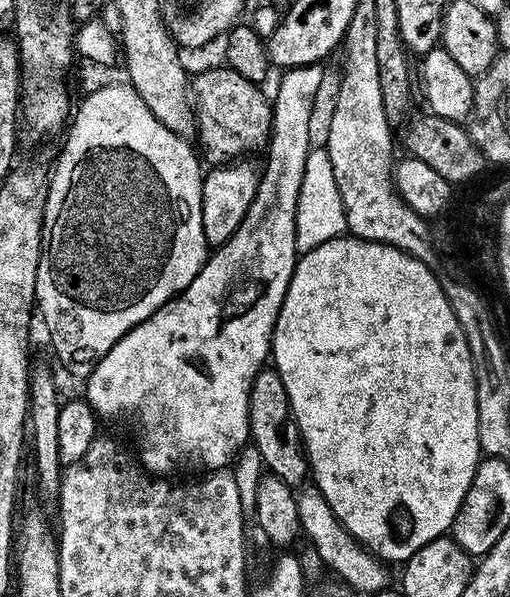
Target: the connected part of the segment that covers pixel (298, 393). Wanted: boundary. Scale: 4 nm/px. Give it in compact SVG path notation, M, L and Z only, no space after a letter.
M341 235L332 241L322 243L318 247L307 250L297 260L296 270L290 279L290 287L284 296L282 307L276 316L276 324L272 327L272 336L270 338L270 361L274 366L276 373L280 377L281 383L288 396L288 407L290 410L291 420L294 422L302 442L302 448L307 456L310 466L311 480L316 480L315 488L327 505L332 508L332 514L335 515L344 526L344 530L352 536L352 540L359 543L370 553L375 553L381 561L391 563L403 563L419 551L426 543L430 543L435 537L443 537L452 528L452 521L458 515L462 499L466 495L466 491L470 487L470 483L476 474L476 466L482 460L482 452L480 450L478 437L478 411L475 403L475 371L472 369L471 353L467 347L467 339L464 338L462 327L459 326L458 319L455 317L454 311L448 302L443 289L440 286L440 277L432 274L431 268L424 264L416 257L411 257L408 253L398 250L393 246L384 245L382 242L363 241L353 235Z

